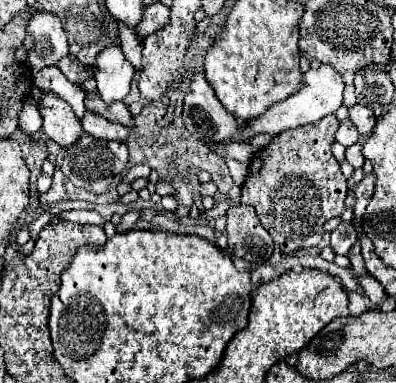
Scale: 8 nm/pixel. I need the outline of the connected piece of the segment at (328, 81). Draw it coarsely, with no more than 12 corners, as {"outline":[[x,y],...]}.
{"outline":[[311,67],[301,89],[249,119],[241,141],[315,123],[343,105],[341,73]]}

